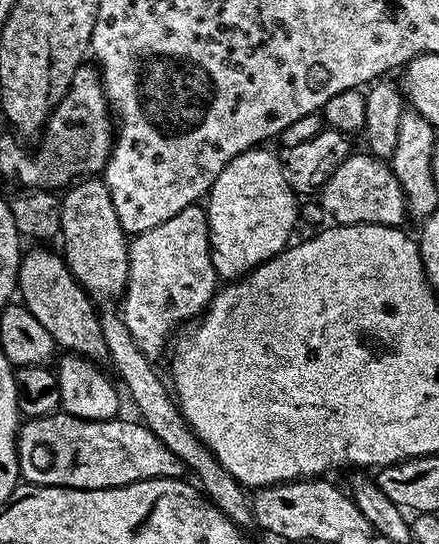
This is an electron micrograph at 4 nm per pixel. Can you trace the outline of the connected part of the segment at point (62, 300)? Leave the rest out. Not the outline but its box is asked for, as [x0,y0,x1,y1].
[18,249,108,362]

